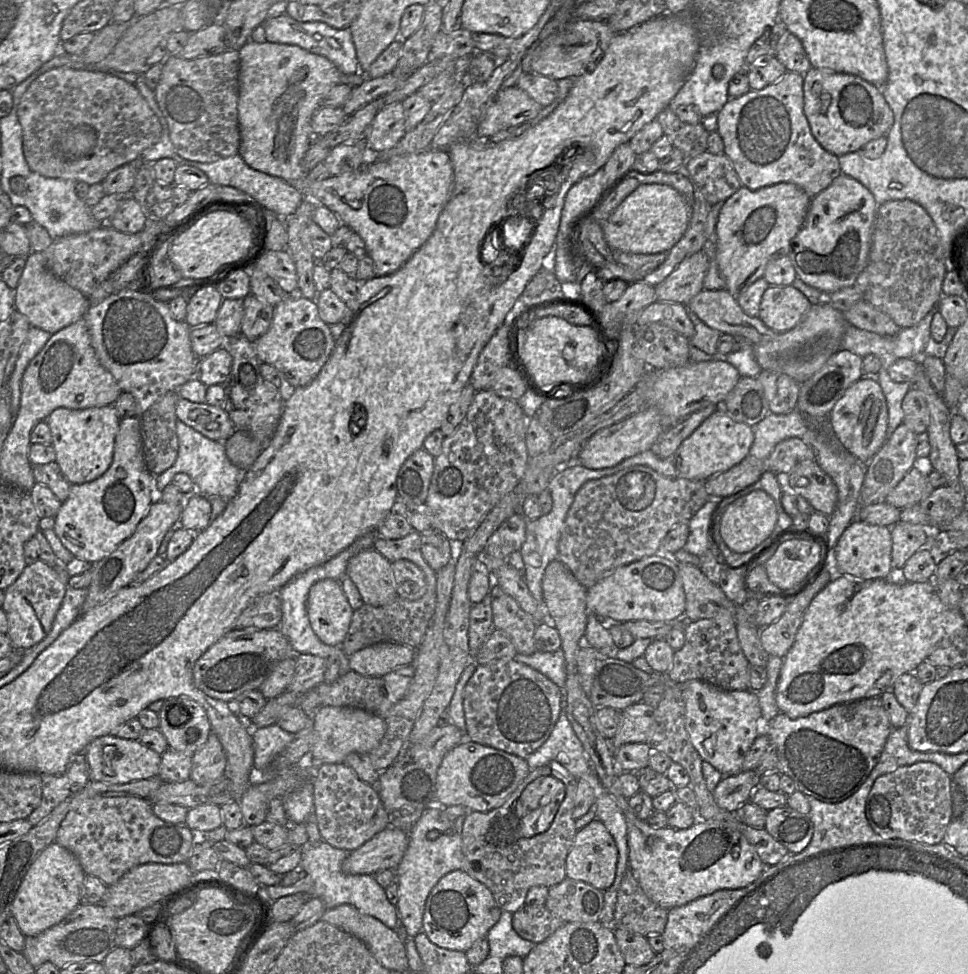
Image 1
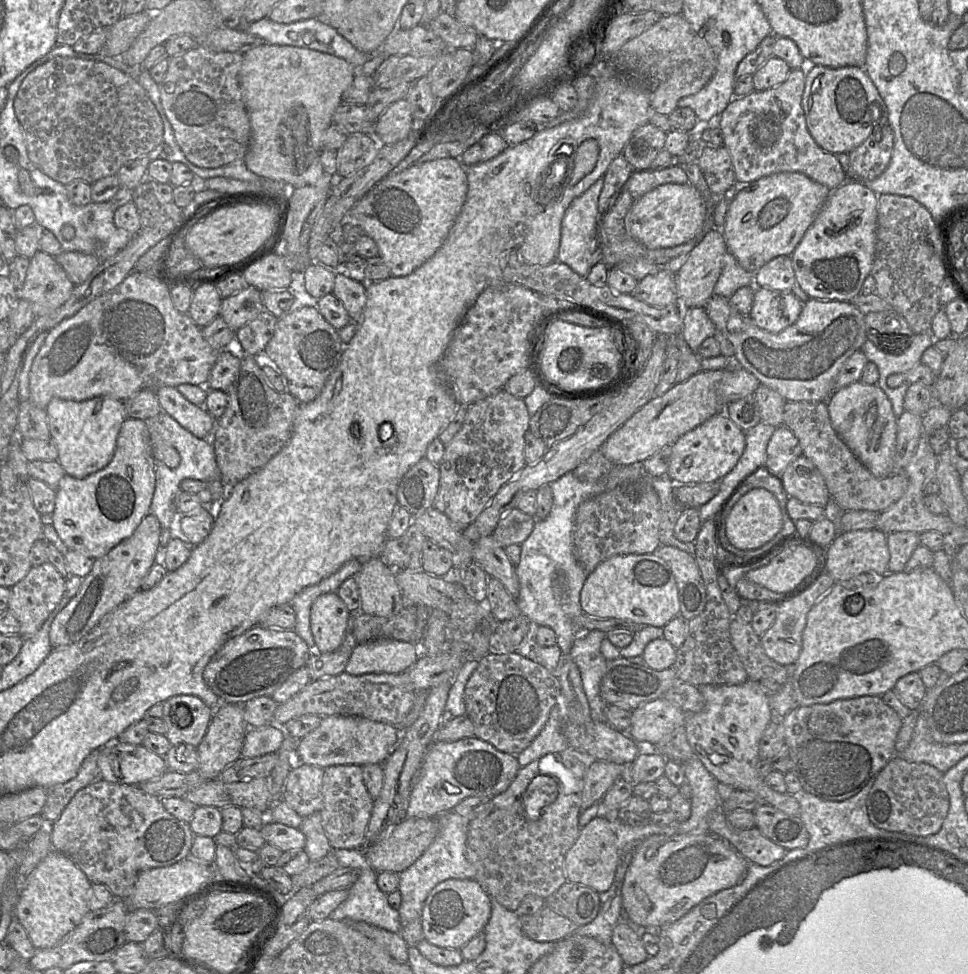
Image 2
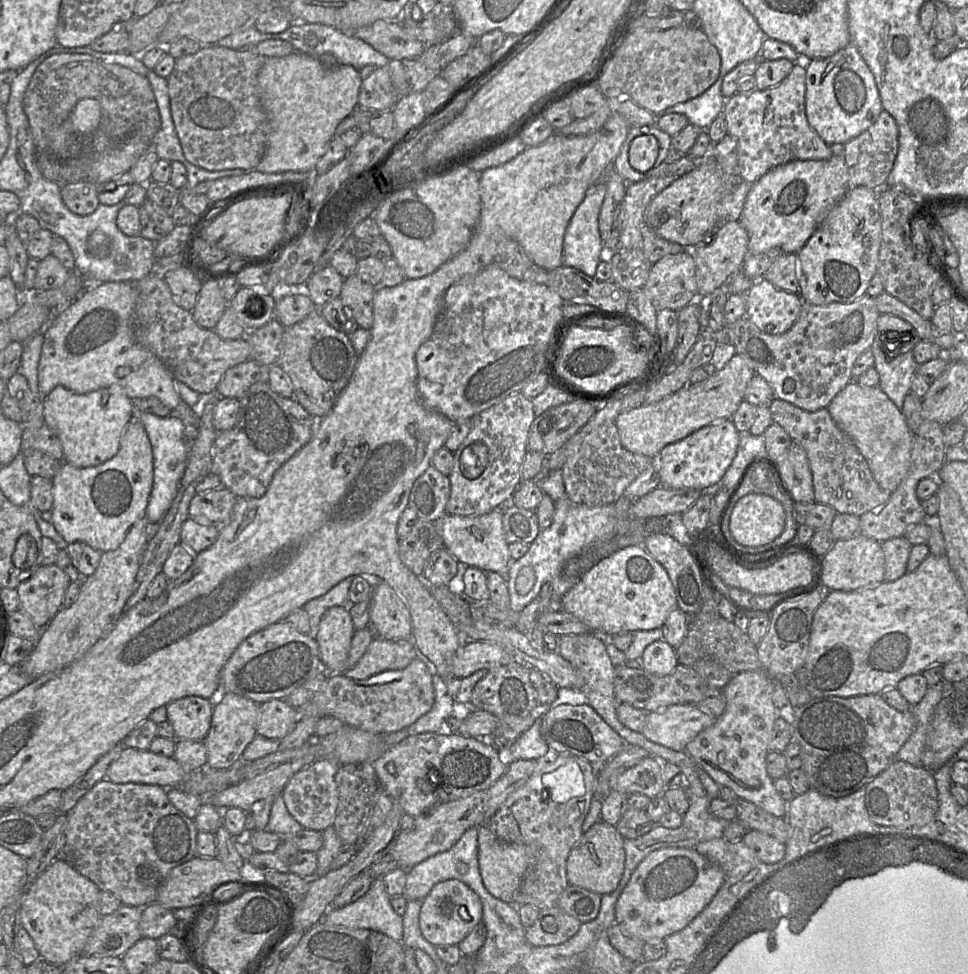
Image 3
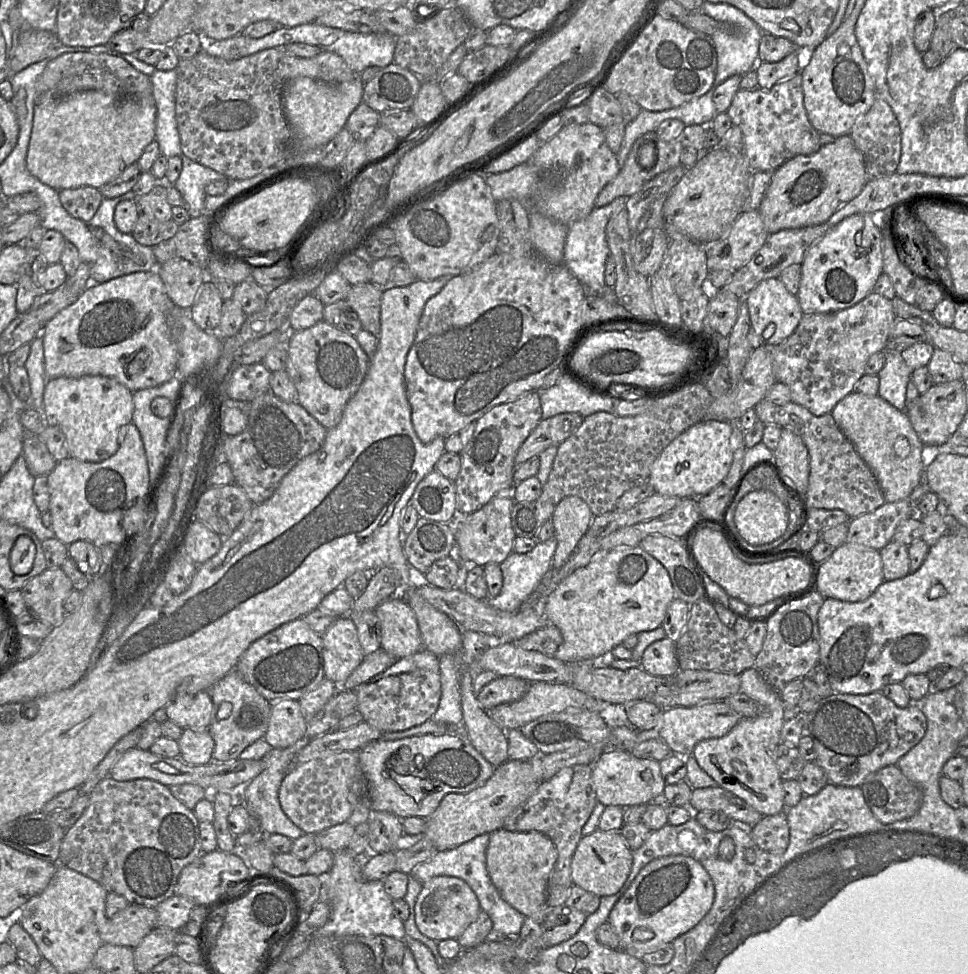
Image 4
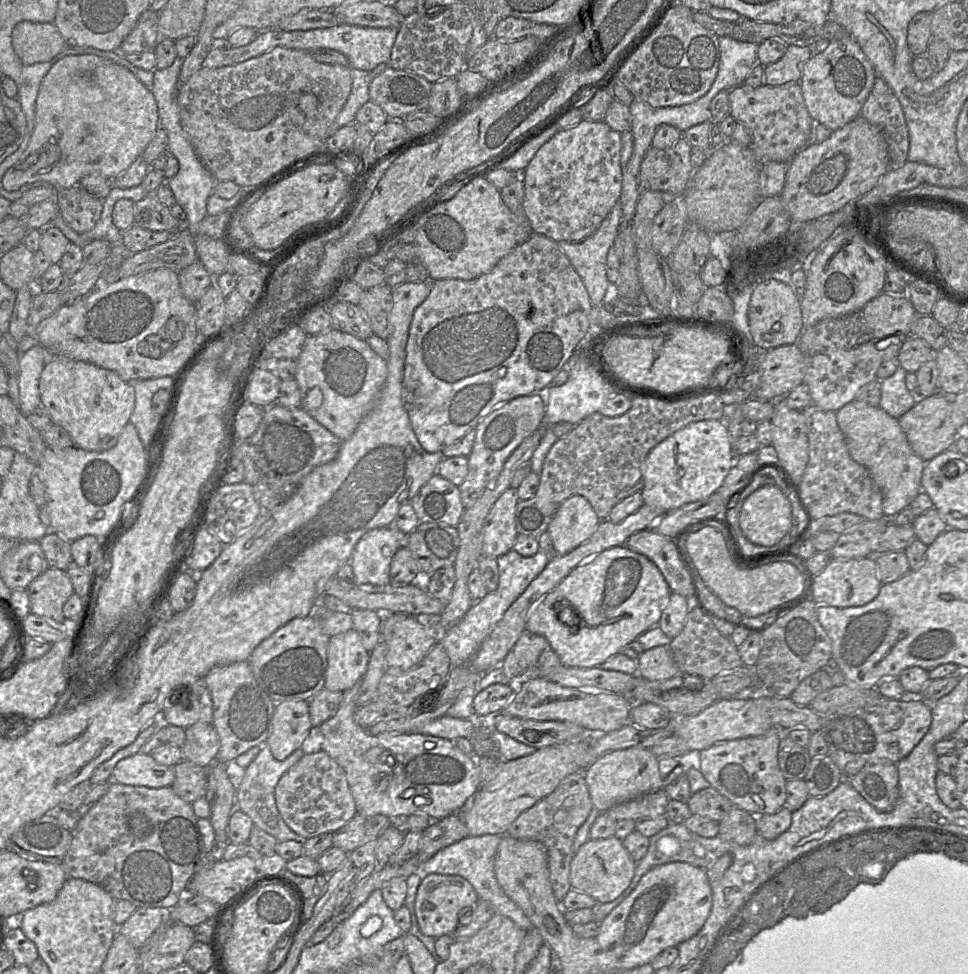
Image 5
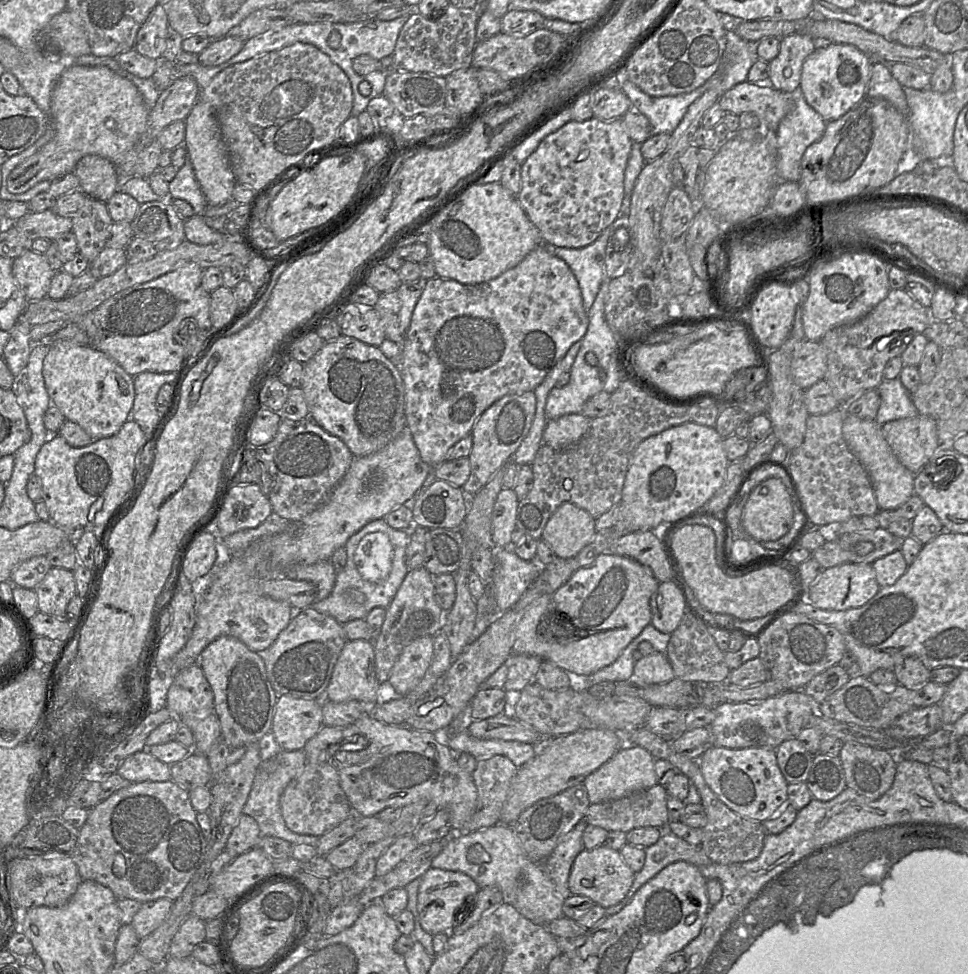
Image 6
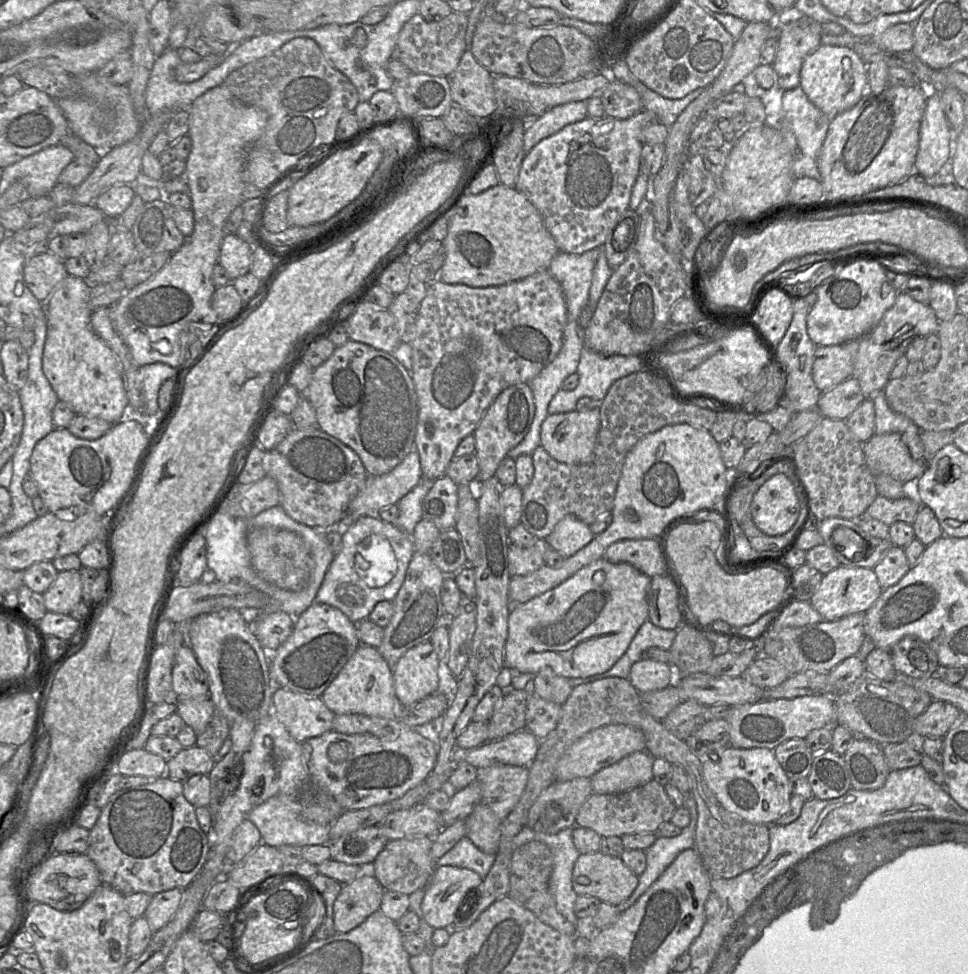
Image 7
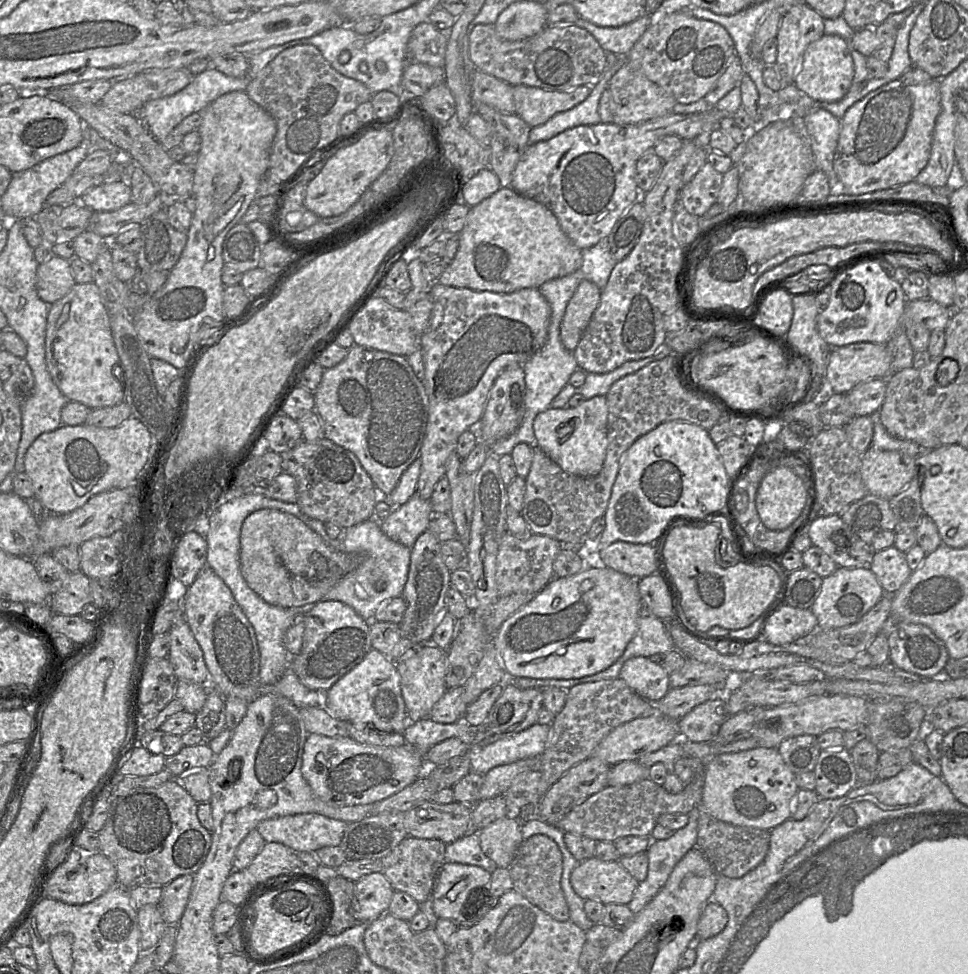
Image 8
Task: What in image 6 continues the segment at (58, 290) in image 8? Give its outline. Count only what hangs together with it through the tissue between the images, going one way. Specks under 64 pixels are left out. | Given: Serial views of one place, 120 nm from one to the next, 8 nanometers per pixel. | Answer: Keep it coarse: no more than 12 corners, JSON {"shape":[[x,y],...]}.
{"shape":[[31,249],[13,259],[12,273],[29,301],[45,298],[55,275]]}

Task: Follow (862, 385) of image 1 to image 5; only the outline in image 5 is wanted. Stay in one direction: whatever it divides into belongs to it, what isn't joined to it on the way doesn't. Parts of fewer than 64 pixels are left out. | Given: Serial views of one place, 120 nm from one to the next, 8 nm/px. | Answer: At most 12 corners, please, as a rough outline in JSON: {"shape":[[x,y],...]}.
{"shape":[[852,401],[836,412],[850,456],[894,517],[922,490],[925,461],[898,419]]}

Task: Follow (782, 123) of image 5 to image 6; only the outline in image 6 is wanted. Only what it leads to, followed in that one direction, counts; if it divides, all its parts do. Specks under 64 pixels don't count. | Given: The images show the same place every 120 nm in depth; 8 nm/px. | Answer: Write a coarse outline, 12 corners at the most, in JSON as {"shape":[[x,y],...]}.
{"shape":[[749,81],[718,104],[738,116],[756,114],[775,131],[793,109],[790,93]]}

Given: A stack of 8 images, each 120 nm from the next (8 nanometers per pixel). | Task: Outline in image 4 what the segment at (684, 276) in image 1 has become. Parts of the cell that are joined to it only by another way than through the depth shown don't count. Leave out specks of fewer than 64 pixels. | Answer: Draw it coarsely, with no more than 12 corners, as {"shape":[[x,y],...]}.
{"shape":[[758,210],[703,244],[708,271],[738,270],[769,235]]}

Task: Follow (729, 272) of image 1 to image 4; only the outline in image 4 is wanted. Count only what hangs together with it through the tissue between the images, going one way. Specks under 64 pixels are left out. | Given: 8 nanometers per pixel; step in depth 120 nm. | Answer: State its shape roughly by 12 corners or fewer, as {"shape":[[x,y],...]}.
{"shape":[[849,134],[772,173],[769,234],[826,222],[867,183]]}

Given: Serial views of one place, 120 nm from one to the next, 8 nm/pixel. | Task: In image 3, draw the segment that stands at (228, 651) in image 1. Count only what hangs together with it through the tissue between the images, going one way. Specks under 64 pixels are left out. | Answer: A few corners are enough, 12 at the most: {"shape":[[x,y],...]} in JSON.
{"shape":[[280,621],[220,672],[223,694],[260,705],[321,671],[315,638]]}

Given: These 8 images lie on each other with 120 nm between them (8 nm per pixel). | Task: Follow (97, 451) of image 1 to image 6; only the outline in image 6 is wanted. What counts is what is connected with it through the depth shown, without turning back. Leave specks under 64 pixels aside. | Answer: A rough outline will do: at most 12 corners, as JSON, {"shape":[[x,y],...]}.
{"shape":[[90,345],[43,360],[51,404],[93,441],[117,434],[133,377]]}

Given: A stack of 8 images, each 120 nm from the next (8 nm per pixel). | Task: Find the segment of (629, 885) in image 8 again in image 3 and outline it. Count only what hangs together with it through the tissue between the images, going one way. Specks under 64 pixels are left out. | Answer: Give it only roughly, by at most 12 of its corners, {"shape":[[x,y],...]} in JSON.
{"shape":[[600,819],[567,859],[572,886],[617,888],[624,838]]}

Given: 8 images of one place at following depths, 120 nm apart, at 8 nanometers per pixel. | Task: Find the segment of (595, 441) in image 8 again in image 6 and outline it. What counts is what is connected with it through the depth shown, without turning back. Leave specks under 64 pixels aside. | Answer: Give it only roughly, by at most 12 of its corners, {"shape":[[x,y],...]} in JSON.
{"shape":[[582,413],[547,419],[543,444],[567,449],[591,420]]}

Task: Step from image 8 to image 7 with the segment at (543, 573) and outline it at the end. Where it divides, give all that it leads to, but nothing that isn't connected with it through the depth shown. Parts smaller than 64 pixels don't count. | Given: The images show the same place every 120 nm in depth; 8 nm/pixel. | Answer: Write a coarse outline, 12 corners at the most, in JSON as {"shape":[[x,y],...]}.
{"shape":[[537,539],[531,547],[508,548],[511,577],[526,576],[545,565],[550,546]]}

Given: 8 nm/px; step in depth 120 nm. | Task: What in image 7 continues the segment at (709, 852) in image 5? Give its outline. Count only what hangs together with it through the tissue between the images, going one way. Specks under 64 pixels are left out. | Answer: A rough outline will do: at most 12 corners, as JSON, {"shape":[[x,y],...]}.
{"shape":[[697,812],[675,837],[658,836],[645,849],[646,868],[622,902],[622,911],[664,873],[684,850],[695,847]]}

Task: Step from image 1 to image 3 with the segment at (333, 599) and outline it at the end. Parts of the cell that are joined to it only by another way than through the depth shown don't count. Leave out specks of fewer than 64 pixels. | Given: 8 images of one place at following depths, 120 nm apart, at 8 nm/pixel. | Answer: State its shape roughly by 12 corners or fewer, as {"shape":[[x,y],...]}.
{"shape":[[348,607],[323,614],[315,640],[324,672],[345,673],[355,632]]}

